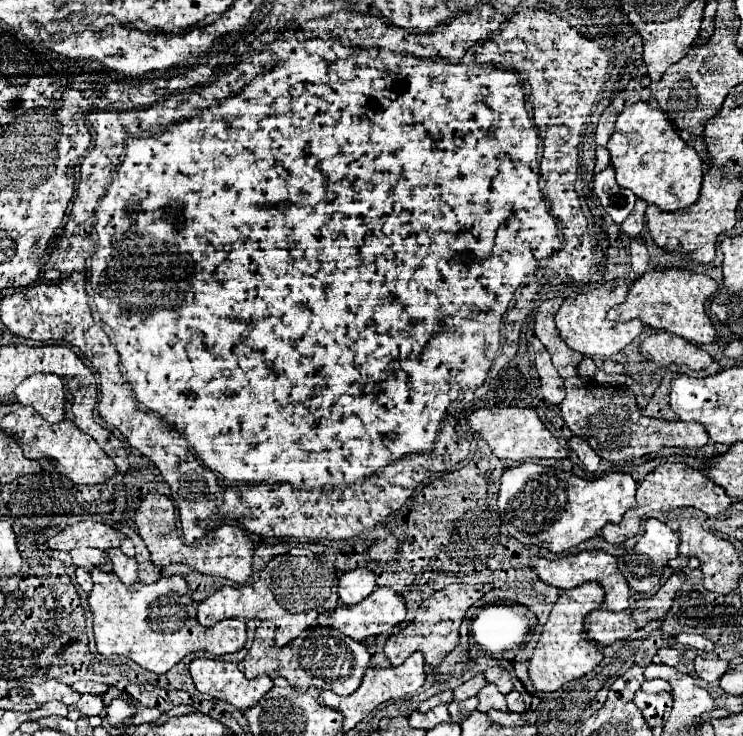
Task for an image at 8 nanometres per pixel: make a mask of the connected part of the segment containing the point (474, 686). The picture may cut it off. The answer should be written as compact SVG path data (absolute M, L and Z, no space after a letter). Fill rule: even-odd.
M476 674L472 680L464 682L462 686L458 686L458 688L454 690L454 700L460 702L460 700L466 700L466 698L470 698L470 696L476 696L484 686L486 686L486 678L484 678L482 674Z

